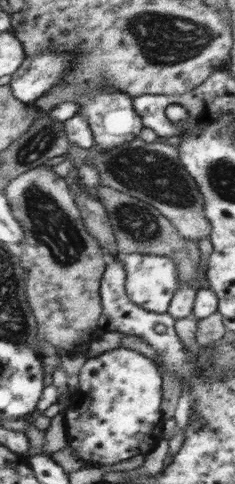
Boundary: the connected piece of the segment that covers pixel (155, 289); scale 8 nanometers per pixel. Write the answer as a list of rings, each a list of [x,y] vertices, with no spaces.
[[[144,253],[120,254],[119,257],[126,267],[127,295],[132,301],[148,312],[164,314],[170,310],[171,299],[178,287],[178,265],[174,258]]]

